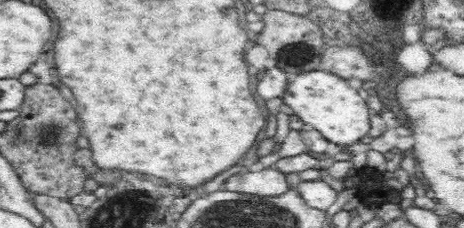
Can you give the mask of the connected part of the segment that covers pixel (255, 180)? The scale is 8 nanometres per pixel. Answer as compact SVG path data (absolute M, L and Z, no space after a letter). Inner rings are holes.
M275 167L264 168L256 172L244 170L229 177L224 186L227 191L235 191L235 193L277 197L277 195L281 195L291 189L285 176Z

